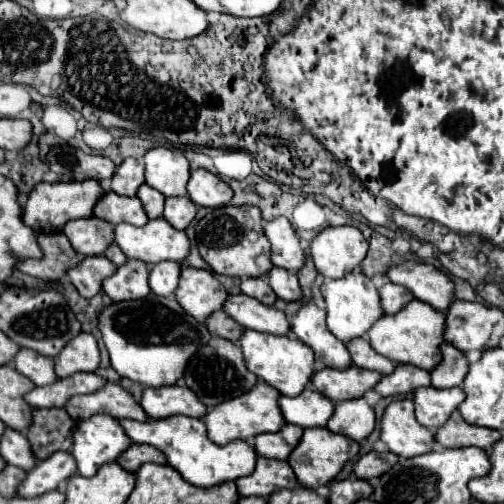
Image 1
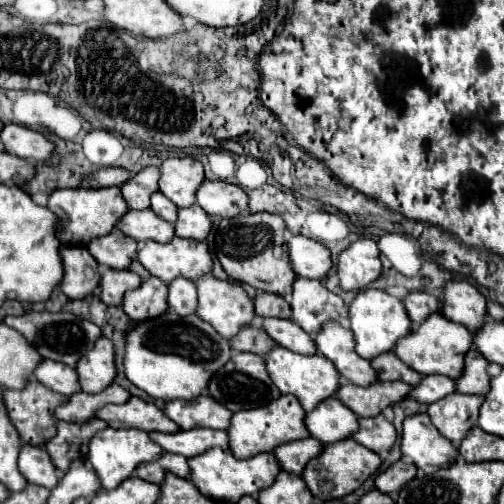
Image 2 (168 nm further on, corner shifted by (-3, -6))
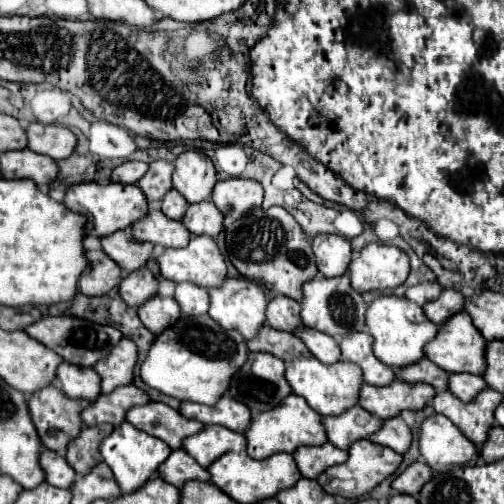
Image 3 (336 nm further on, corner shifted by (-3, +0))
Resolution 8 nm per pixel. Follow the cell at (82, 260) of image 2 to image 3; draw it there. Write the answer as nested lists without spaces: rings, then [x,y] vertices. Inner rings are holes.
[[[88,251],[86,257],[92,263],[92,271],[82,275],[78,283],[80,293],[90,297],[102,297],[112,289],[118,289],[122,281],[122,269],[104,251]]]

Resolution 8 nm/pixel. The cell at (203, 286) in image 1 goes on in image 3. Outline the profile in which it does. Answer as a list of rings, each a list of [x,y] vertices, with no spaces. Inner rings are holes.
[[[226,279],[220,289],[210,289],[210,311],[208,315],[222,325],[224,329],[236,329],[244,335],[244,339],[254,339],[260,331],[260,325],[266,321],[266,305],[268,297],[264,289],[248,279]]]

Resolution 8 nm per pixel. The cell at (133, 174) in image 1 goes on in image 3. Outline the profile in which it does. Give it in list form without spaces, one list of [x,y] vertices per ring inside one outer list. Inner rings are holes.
[[[170,161],[150,163],[146,177],[142,177],[142,181],[138,183],[148,201],[162,199],[172,189],[172,173],[174,173],[174,163]]]

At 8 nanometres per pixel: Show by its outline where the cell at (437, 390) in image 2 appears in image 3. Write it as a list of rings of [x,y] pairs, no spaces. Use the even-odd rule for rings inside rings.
[[[452,373],[450,375],[450,391],[464,403],[474,401],[474,397],[484,391],[486,381],[480,375],[468,375],[468,373]]]

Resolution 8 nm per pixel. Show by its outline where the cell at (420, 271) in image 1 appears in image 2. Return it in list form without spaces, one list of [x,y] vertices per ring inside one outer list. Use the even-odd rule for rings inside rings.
[[[448,281],[442,289],[440,301],[442,301],[440,313],[446,319],[464,325],[470,331],[476,331],[476,327],[480,327],[480,323],[484,323],[486,299],[472,283]]]

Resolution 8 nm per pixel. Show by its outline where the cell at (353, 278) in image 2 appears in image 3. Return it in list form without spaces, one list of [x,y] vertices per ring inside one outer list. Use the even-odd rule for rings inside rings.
[[[370,243],[350,263],[348,275],[358,293],[394,289],[406,281],[410,273],[408,255],[392,245]]]

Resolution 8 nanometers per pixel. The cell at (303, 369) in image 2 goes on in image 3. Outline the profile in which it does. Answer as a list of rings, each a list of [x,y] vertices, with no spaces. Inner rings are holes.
[[[298,357],[286,367],[286,379],[296,395],[304,397],[308,405],[318,411],[320,415],[338,415],[346,409],[354,407],[360,397],[360,389],[364,385],[362,369],[358,365],[352,365],[348,361],[340,361],[336,365],[324,365],[318,359],[306,359]]]

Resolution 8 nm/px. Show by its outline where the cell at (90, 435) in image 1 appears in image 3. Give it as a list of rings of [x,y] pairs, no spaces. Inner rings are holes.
[[[122,423],[120,427],[116,427],[112,431],[112,435],[102,441],[100,451],[102,451],[104,463],[108,463],[108,467],[112,469],[122,493],[132,493],[132,491],[140,489],[140,485],[144,485],[158,471],[156,467],[160,467],[160,463],[164,463],[168,459],[168,455],[172,453],[172,449],[164,441],[160,441],[144,431],[138,431],[130,423]]]

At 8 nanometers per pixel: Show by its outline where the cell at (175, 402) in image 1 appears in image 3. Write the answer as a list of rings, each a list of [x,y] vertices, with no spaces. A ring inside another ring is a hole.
[[[222,397],[214,407],[184,401],[180,407],[180,413],[184,417],[196,419],[204,425],[222,425],[222,427],[228,427],[228,429],[240,431],[240,433],[244,433],[248,429],[250,419],[252,419],[250,409],[232,397]]]

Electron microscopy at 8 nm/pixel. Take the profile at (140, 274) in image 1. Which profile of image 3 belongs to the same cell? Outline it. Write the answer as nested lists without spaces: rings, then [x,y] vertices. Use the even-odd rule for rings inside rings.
[[[156,295],[150,301],[146,301],[142,307],[138,307],[138,315],[140,315],[142,323],[154,335],[160,335],[160,333],[164,333],[164,329],[168,329],[182,317],[182,311],[174,297]]]

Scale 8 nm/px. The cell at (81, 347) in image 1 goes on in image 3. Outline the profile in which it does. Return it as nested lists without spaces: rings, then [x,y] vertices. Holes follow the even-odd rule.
[[[122,339],[116,349],[112,349],[112,355],[104,357],[104,361],[98,361],[94,365],[96,373],[102,377],[102,393],[108,395],[116,387],[132,385],[134,381],[134,365],[138,361],[138,347],[130,339]]]

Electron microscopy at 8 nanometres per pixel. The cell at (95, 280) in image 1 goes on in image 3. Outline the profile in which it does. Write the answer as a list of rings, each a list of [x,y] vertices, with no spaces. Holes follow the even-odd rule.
[[[138,269],[122,279],[120,295],[130,307],[140,307],[158,293],[158,279],[146,269]]]

